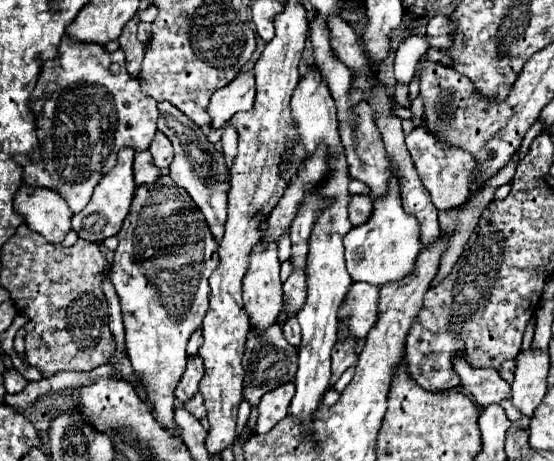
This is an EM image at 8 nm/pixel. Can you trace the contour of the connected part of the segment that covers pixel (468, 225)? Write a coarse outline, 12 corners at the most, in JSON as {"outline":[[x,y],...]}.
{"outline":[[517,160],[491,180],[463,208],[439,212],[441,230],[451,232],[449,248],[433,286],[451,272],[481,212],[501,184],[513,180]]}

